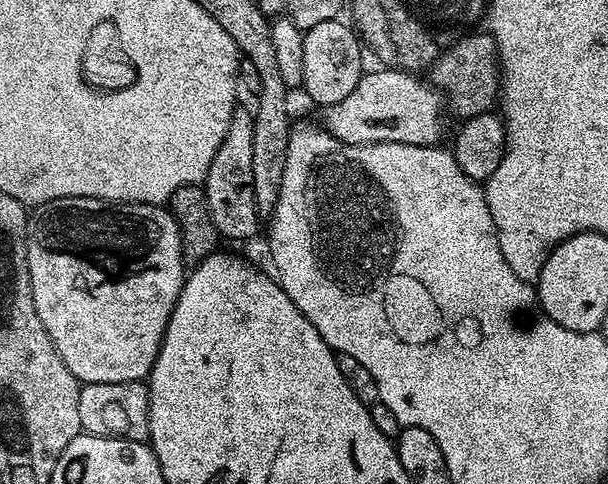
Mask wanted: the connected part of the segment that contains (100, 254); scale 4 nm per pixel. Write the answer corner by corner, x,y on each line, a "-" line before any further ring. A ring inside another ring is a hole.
67,197
37,205
28,214
28,270
38,319
42,319
62,363
66,363
66,367
75,375
77,381
89,385
90,383
130,383
144,381
147,378
156,362
160,345
164,341
164,332
180,298
186,276
184,253
180,250
180,228
164,205
103,201
93,197

